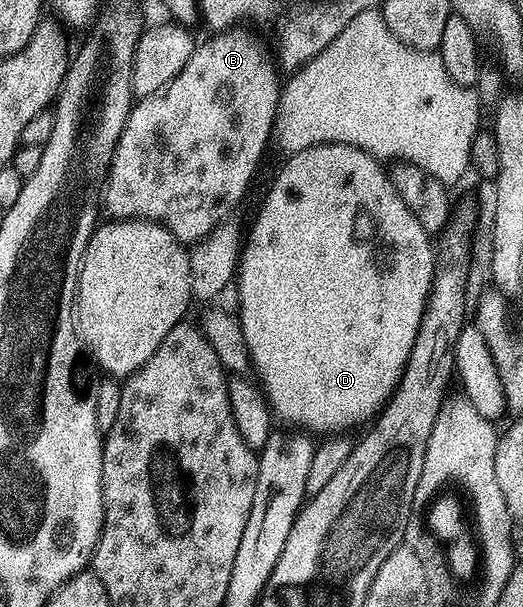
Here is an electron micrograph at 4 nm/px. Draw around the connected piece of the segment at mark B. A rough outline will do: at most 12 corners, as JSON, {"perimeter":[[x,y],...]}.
{"perimeter":[[245,27],[129,113],[113,219],[202,241],[245,197],[282,82]]}

